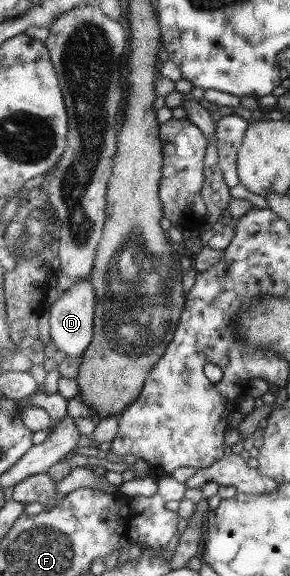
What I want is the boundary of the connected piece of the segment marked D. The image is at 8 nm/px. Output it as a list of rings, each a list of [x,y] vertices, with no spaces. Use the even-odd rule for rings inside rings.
[[[89,277],[67,283],[67,290],[60,292],[59,296],[48,309],[50,340],[52,340],[56,350],[65,353],[65,357],[81,356],[93,336],[92,321],[96,299]]]

